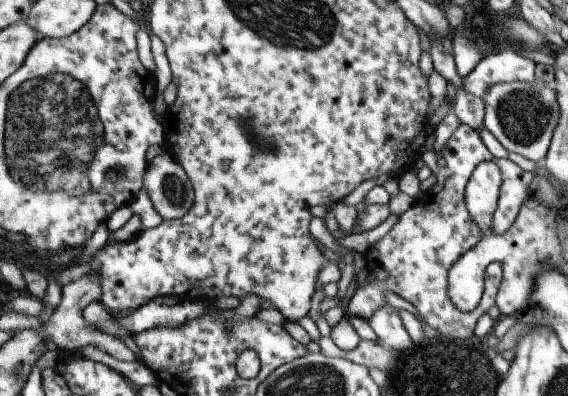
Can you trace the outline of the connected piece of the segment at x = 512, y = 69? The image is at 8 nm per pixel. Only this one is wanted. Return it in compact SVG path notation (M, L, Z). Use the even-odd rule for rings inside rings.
M508 45L504 51L485 56L479 65L463 78L464 90L484 99L494 85L535 81L535 64L535 61L517 55L516 49Z

